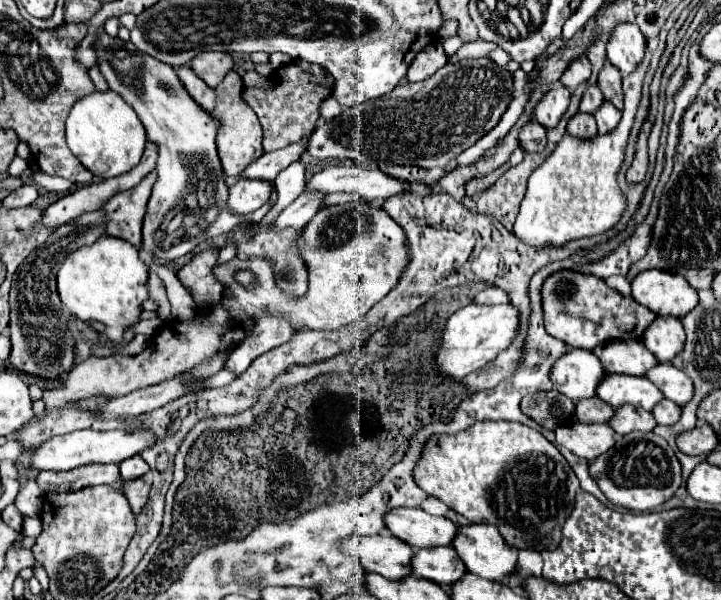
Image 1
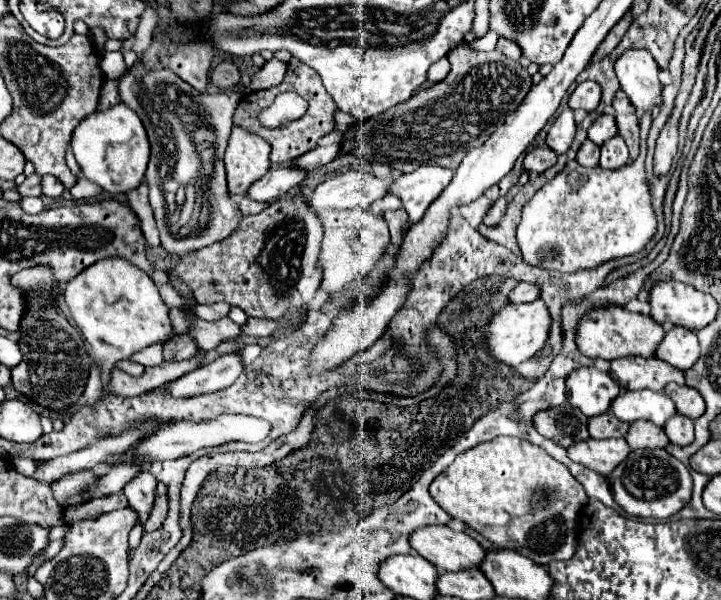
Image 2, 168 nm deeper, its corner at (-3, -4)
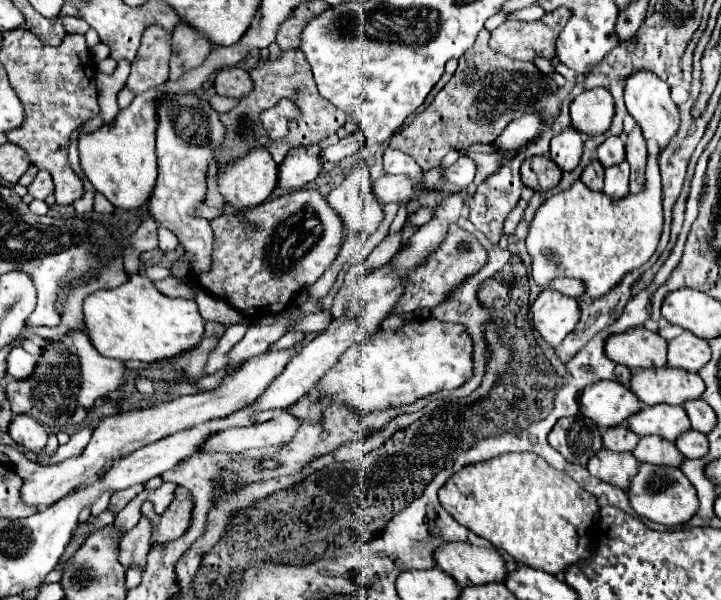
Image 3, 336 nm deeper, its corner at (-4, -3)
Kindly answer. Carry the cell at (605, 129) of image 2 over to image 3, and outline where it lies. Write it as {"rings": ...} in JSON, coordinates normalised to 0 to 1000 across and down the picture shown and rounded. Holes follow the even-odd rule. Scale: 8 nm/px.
{"rings":[[[846,227],[829,243],[827,253],[829,253],[829,267],[838,277],[860,273],[865,267],[865,237],[860,233],[860,227]]]}

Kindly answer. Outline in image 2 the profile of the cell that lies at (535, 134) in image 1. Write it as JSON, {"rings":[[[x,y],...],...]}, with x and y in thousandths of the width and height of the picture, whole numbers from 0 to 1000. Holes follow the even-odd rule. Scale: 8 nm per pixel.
{"rings":[[[742,245],[739,252],[731,255],[725,268],[725,282],[731,288],[753,288],[770,272],[773,272],[773,255],[767,255],[761,245]]]}

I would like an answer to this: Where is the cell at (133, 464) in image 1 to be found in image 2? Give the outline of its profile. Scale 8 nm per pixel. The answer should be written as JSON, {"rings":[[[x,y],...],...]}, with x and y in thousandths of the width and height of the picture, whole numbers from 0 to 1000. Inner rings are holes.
{"rings":[[[198,785],[171,815],[179,832],[179,842],[193,855],[196,875],[201,875],[201,868],[207,865],[207,855],[212,848],[215,812],[218,812],[218,798],[207,785]]]}

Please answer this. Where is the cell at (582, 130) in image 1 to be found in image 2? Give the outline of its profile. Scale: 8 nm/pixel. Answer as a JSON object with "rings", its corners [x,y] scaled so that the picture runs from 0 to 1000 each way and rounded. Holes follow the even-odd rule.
{"rings":[[[814,232],[806,242],[806,252],[800,255],[800,272],[806,272],[809,278],[828,278],[831,275],[831,245]]]}

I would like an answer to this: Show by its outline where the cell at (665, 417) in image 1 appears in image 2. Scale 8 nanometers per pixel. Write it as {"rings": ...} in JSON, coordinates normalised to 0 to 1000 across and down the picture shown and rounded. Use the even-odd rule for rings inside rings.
{"rings":[[[950,692],[931,695],[922,708],[922,722],[933,742],[945,742],[945,745],[961,738],[961,732],[964,732],[961,702],[956,702],[956,695],[950,695]]]}

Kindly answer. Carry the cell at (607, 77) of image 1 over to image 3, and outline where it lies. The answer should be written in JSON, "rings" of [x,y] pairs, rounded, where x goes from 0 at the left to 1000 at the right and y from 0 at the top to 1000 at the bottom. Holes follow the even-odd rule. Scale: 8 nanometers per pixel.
{"rings":[[[885,207],[877,213],[877,220],[868,227],[868,267],[874,273],[874,320],[888,320],[893,307],[893,277],[896,277],[896,233],[885,213]]]}

